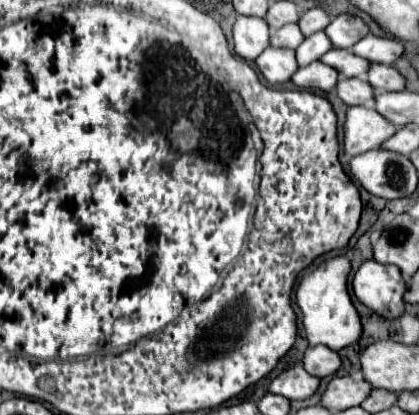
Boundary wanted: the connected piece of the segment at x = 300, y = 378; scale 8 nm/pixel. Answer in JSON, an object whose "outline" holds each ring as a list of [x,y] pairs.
{"outline":[[[293,365],[271,381],[269,391],[275,395],[283,395],[287,399],[307,399],[317,391],[317,387],[319,377],[309,375],[301,365]]]}

